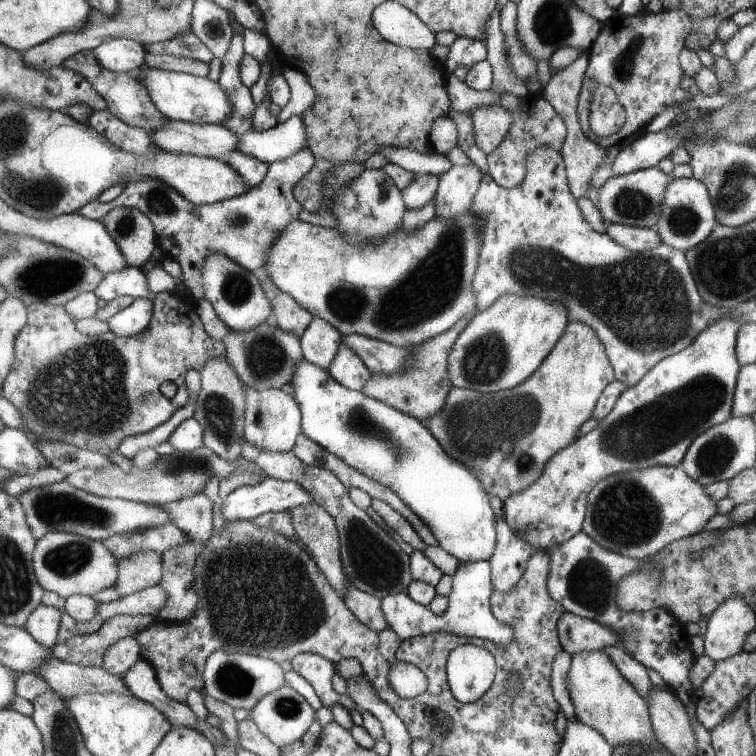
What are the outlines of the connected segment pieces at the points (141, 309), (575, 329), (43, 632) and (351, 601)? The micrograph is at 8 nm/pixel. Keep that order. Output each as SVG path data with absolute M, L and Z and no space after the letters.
M138 297L124 310L109 318L109 330L119 337L131 337L142 332L153 315L153 304L148 297Z
M569 321L553 352L532 377L514 388L493 393L452 387L445 408L426 420L425 425L448 454L477 474L490 497L498 496L504 502L505 498L532 485L545 468L546 461L580 436L578 428L592 416L600 394L614 380L613 365L597 331L586 323Z
M43 602L30 616L25 626L42 644L54 646L58 640L60 616L64 608L48 606Z
M348 585L343 592L343 599L352 614L377 633L389 626L381 609L381 599L361 591L354 585Z

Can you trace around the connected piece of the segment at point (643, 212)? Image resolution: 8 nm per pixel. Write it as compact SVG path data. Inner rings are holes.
M657 166L609 177L598 194L598 206L603 220L606 224L618 223L631 227L654 228L661 217L667 187L672 180L672 175L665 174Z

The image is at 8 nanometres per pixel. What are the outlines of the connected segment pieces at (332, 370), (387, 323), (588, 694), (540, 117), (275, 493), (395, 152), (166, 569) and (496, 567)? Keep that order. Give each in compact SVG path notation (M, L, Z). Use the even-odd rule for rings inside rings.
M344 343L338 347L327 370L342 386L355 391L361 391L372 375L360 356Z
M468 212L464 215L459 215L454 219L441 219L432 217L421 229L407 233L402 228L399 228L394 233L381 241L380 245L368 245L363 243L360 247L354 247L346 241L341 232L335 228L319 227L318 225L310 224L301 220L289 222L288 226L274 239L271 246L271 252L266 253L266 260L261 268L264 274L273 282L273 285L282 292L288 293L302 308L305 308L313 317L320 317L327 320L332 326L338 329L341 335L359 334L372 339L378 339L391 345L396 346L414 346L428 341L432 337L438 336L453 328L464 317L471 318L479 311L477 309L477 295L473 292L473 278L476 274L477 264L480 261L480 248L482 244L478 242L478 229L476 228L476 217L474 212Z
M603 650L571 655L567 685L577 719L598 730L613 748L629 742L662 747L654 734L648 702Z
M543 96L530 99L525 107L518 107L510 112L513 116L513 123L508 134L496 150L487 156L489 175L494 182L498 183L498 186L506 189L514 188L525 179L527 173L525 162L528 155L541 146L551 146L560 153L567 135L567 126L563 118L560 118L554 107Z
M269 478L262 484L246 484L227 494L221 502L225 521L252 521L264 512L280 512L314 501L307 490L292 481Z
M378 147L390 163L397 164L414 175L425 174L442 176L454 165L446 155L430 150L427 153L421 153L410 149L401 149L396 147Z
M183 532L187 542L169 548L162 555L163 579L160 584L166 591L165 607L156 615L156 620L182 622L192 618L199 598L194 586L194 565L197 559L195 552L200 547L198 542Z
M504 519L497 522L497 546L493 557L490 558L491 581L497 591L510 592L522 580L526 569L529 568L530 557L538 552L536 547L515 535Z

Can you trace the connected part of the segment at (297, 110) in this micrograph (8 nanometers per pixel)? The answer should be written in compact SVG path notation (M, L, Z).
M283 66L281 74L290 87L291 95L288 104L281 108L277 115L279 123L287 121L292 115L302 116L304 109L309 110L316 100L314 89L309 85L303 72L296 70L296 67Z

